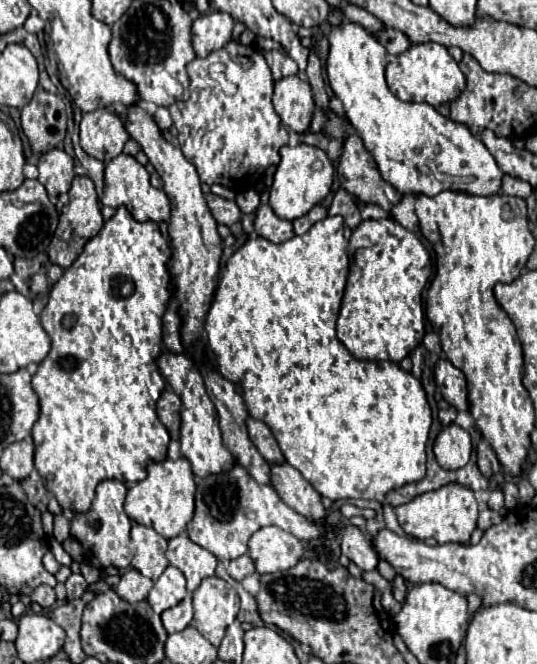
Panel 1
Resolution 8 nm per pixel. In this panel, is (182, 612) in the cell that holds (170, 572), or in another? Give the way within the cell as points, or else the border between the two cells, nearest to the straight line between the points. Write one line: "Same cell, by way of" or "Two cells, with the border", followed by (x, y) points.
Two cells, with the border (161, 615), (161, 613), (168, 610), (168, 608), (173, 608), (174, 606), (176, 606), (176, 604), (178, 604), (178, 602), (181, 602), (189, 593)

